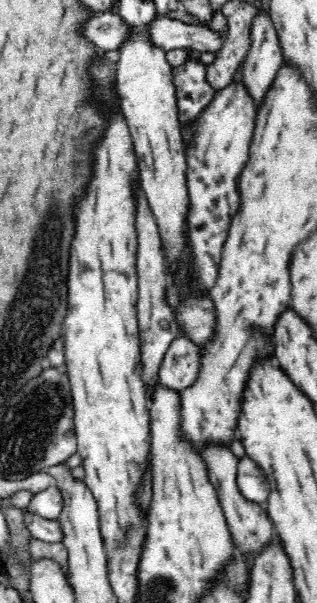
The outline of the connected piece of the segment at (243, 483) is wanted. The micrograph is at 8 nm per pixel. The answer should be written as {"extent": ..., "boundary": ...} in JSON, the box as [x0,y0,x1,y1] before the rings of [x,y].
{"extent":[236,457,270,506],"boundary":[[[251,457],[240,458],[236,481],[238,489],[247,500],[265,506],[270,493],[270,485],[262,468]]]}

